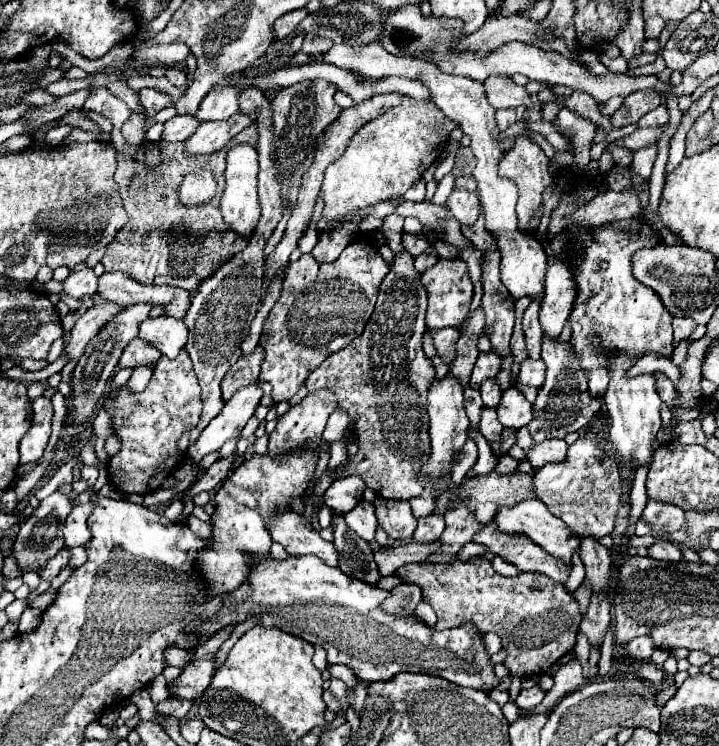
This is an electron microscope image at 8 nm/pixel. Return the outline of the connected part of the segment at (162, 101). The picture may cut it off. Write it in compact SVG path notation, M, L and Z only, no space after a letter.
M142 88L140 90L140 104L142 104L146 116L152 118L156 112L170 106L172 100L170 100L170 96L166 92L160 92L156 88Z

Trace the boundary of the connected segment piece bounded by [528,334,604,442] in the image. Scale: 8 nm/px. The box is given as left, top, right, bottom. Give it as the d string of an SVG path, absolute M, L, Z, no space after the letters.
M542 334L542 360L546 362L546 382L538 392L536 408L534 408L534 420L528 424L528 430L532 430L534 442L544 442L550 438L564 438L568 432L582 430L596 418L604 414L602 402L588 392L586 372L580 366L580 358L570 350L570 344L556 342L552 338L546 338Z

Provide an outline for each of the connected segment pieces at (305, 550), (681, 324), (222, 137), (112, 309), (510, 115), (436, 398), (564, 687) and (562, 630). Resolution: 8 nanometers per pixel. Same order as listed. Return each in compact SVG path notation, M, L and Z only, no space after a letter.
M278 514L274 522L268 522L272 542L280 542L284 550L292 556L318 556L328 566L338 566L338 552L334 544L322 540L322 536L310 526L310 522L302 520L300 514Z
M674 318L672 326L674 326L674 342L680 342L680 340L686 340L690 336L696 322L692 318Z
M234 114L224 122L200 122L198 130L186 140L186 154L212 154L218 152L228 144L230 138L234 138L238 132L242 132L246 126L254 122L254 114Z
M98 300L94 308L90 308L86 314L82 314L74 328L72 328L72 334L70 334L70 340L64 348L64 356L66 360L78 360L84 352L84 346L90 342L90 338L94 338L100 328L110 322L110 318L114 318L120 310L124 310L120 304L114 304L114 302L104 302L104 300Z
M524 106L520 108L504 108L504 110L496 110L496 122L498 122L498 128L500 132L504 132L510 124L522 120L522 114L526 112Z
M446 374L444 378L436 378L430 386L430 408L428 408L428 416L430 416L430 442L432 442L432 456L428 458L428 462L422 466L422 474L418 476L420 482L424 482L424 492L422 496L410 500L412 504L412 512L416 518L424 518L434 510L434 500L432 500L432 482L434 478L438 478L442 472L450 472L454 466L454 452L462 448L462 444L466 442L468 434L468 416L462 404L462 384L458 382L458 378L454 378L452 374Z
M572 658L568 664L560 666L560 670L554 674L556 680L554 680L554 686L552 690L546 694L544 702L540 706L536 706L532 710L532 714L538 714L538 712L550 712L560 698L564 698L566 694L578 690L586 680L582 676L582 666L578 662L578 658Z
M472 558L468 562L456 560L454 564L406 564L398 574L422 588L424 600L434 608L438 622L434 630L446 630L472 622L480 634L496 632L506 650L504 666L512 676L530 678L546 674L564 654L574 646L580 610L578 602L566 588L546 574L524 574L514 578L500 576L492 570L488 560Z

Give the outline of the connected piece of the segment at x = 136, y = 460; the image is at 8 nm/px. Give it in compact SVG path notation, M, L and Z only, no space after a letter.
M182 350L176 360L162 356L154 366L154 374L144 392L130 394L124 386L118 392L118 398L104 402L104 408L110 412L114 434L122 442L122 450L108 462L112 486L124 494L142 496L158 490L186 460L186 454L178 448L178 440L198 424L202 412L200 386L186 350Z

